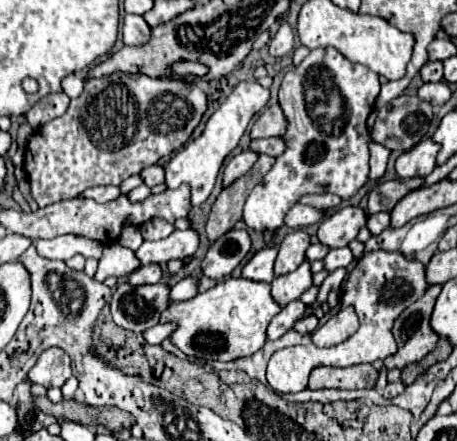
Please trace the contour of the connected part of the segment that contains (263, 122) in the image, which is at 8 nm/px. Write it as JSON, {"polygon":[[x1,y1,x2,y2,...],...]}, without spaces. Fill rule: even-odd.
{"polygon":[[279,105,267,107,255,121,253,129,251,129,251,139,259,139,259,137,281,137,287,129,287,121,285,115,281,111]]}

